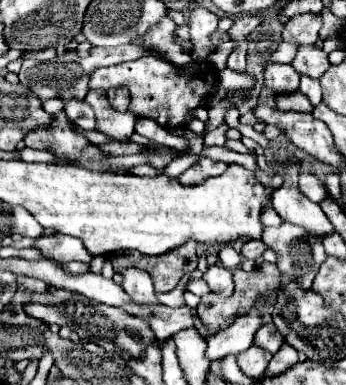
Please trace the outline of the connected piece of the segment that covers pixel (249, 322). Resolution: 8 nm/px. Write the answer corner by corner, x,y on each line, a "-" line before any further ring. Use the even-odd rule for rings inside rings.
264,297
258,299
258,305
242,317
236,317
236,321
228,327
218,331
216,335
208,337
208,349
206,357
210,361
220,361
226,355
238,355
246,351
252,345
254,333
260,329
260,307
266,303

